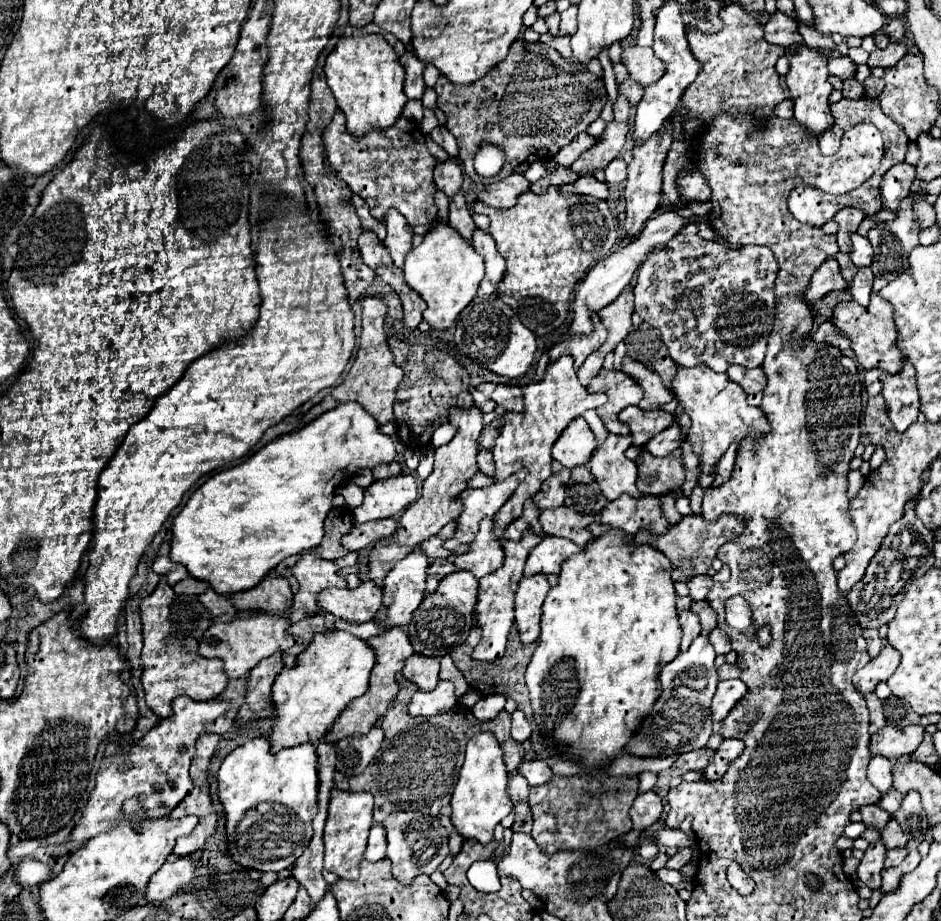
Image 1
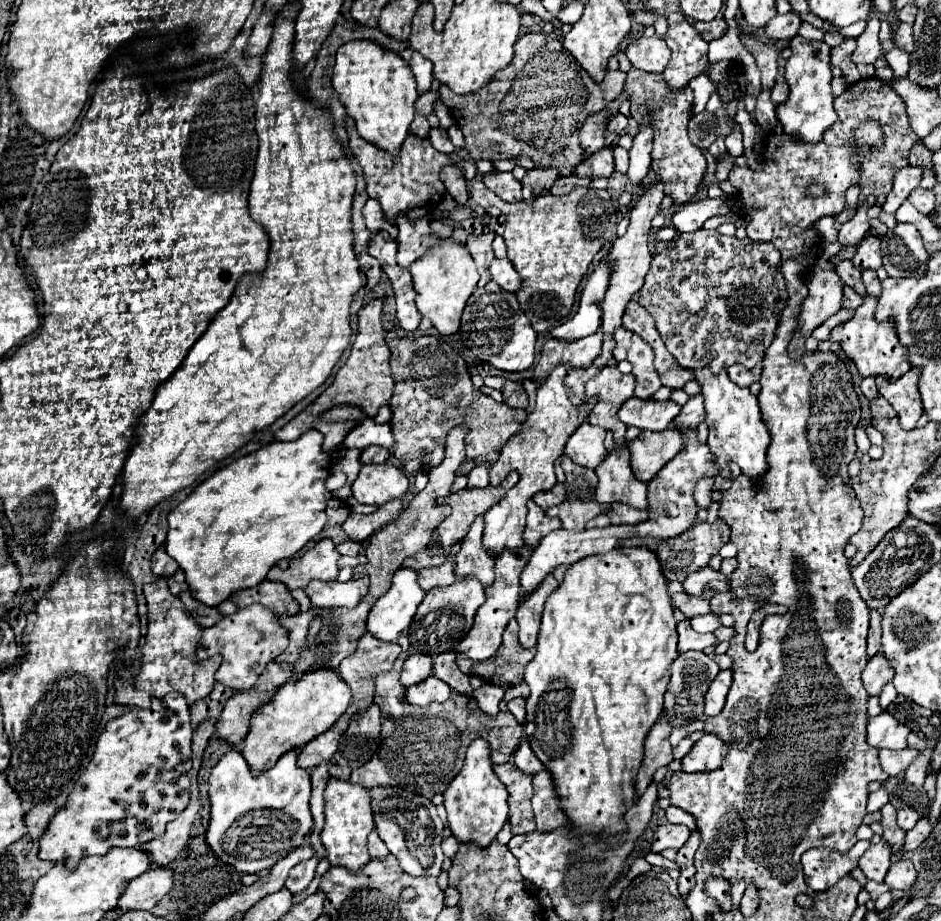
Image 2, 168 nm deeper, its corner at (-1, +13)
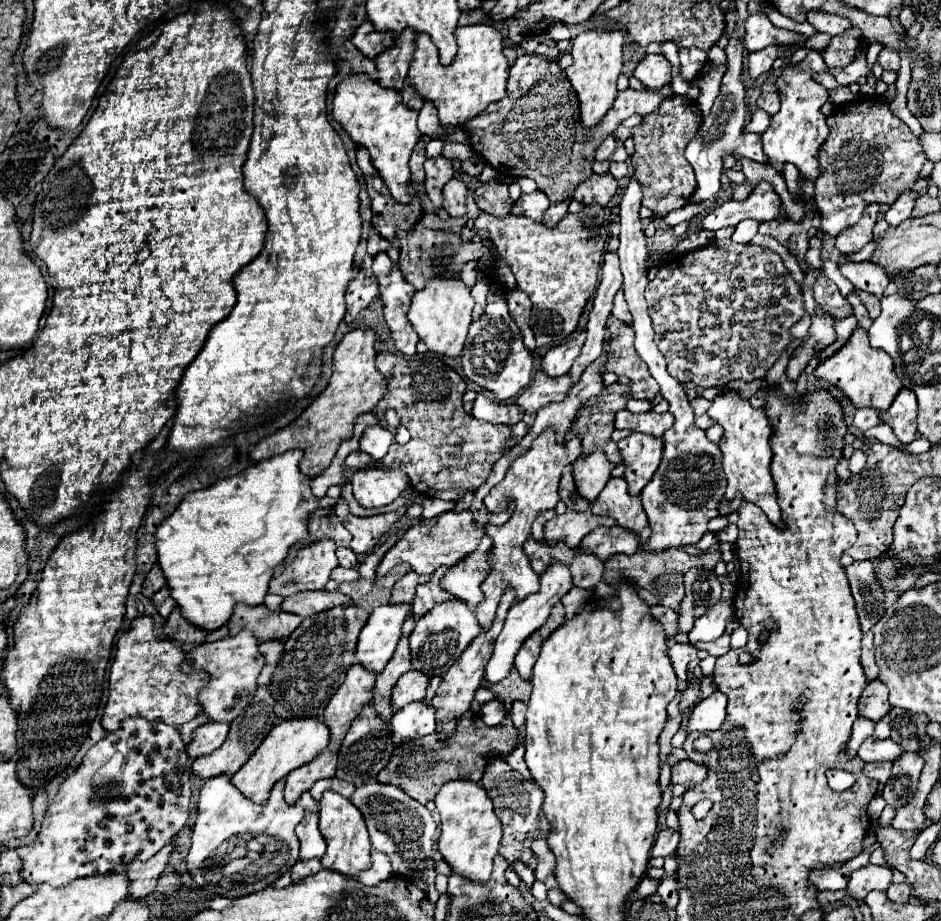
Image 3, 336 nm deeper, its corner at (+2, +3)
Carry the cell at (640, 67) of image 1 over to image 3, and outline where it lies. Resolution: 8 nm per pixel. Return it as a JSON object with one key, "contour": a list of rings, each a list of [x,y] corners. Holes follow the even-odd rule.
{"contour":[[[649,53],[639,61],[633,77],[651,89],[659,89],[671,81],[671,63],[661,53]]]}

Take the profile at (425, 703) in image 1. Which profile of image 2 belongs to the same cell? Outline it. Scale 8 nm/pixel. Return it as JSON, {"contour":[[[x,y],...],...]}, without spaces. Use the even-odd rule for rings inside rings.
{"contour":[[[428,677],[426,681],[416,683],[406,689],[406,701],[410,705],[428,707],[434,701],[438,701],[438,703],[446,701],[450,697],[450,693],[452,693],[452,689],[444,681],[438,681],[436,677]]]}

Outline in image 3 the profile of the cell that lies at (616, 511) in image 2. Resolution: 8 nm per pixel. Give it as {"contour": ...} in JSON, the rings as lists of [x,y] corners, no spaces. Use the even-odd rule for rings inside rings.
{"contour":[[[619,525],[597,527],[581,543],[601,561],[607,561],[607,557],[615,553],[635,553],[639,549],[639,537],[629,529],[621,529]]]}

